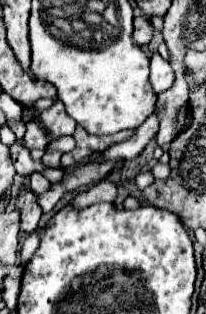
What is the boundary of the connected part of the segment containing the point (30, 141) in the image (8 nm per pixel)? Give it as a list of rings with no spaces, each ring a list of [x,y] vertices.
[[[34,121],[26,123],[24,145],[26,145],[28,149],[46,149],[46,145],[48,145],[48,137],[46,137],[46,133],[44,133]]]

